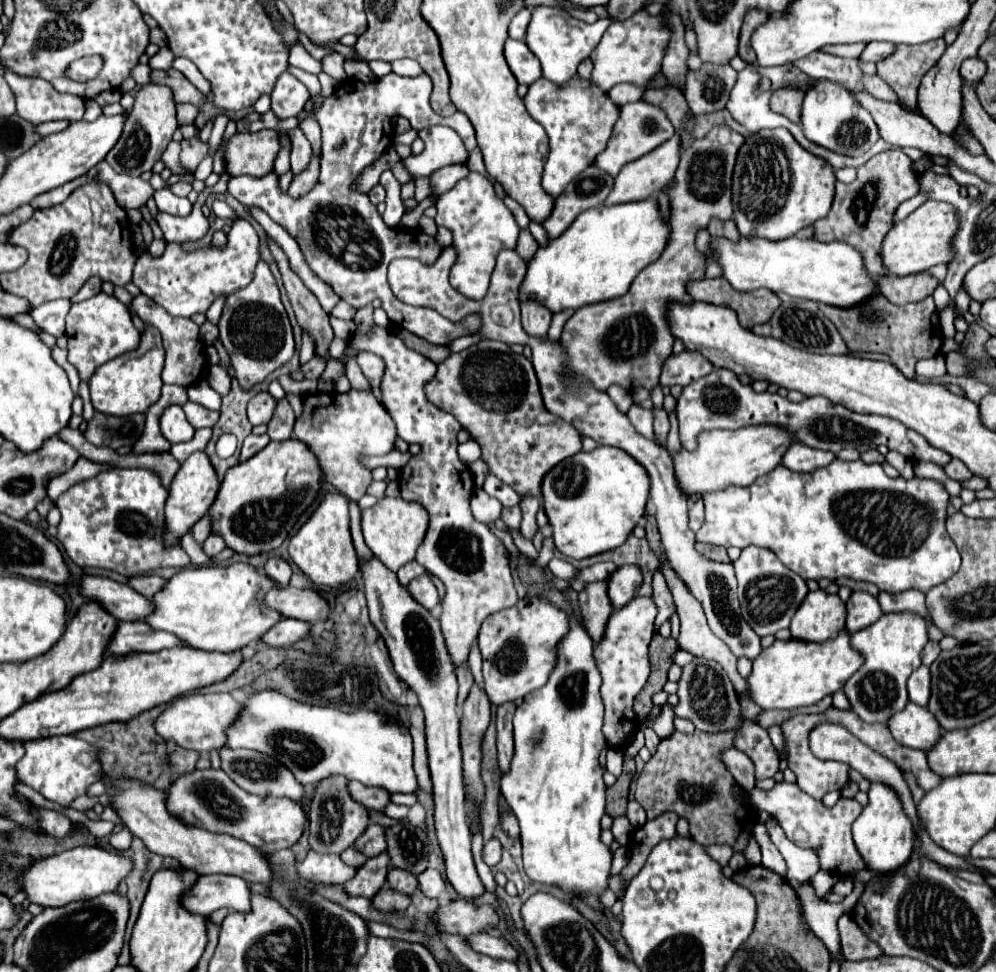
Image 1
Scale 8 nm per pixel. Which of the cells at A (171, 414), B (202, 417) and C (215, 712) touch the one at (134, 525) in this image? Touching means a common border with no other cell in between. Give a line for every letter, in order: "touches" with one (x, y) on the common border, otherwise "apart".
A: apart
B: apart
C: apart

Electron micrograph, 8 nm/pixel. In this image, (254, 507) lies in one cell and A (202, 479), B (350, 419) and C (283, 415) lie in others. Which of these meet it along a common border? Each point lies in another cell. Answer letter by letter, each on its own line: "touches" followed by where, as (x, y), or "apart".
A: touches (215, 496)
B: touches (312, 452)
C: touches (283, 440)

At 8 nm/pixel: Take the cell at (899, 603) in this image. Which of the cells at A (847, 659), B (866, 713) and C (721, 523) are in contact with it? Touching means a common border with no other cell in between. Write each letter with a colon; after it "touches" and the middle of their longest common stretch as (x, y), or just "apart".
A: apart
B: touches (907, 612)
C: touches (902, 591)

